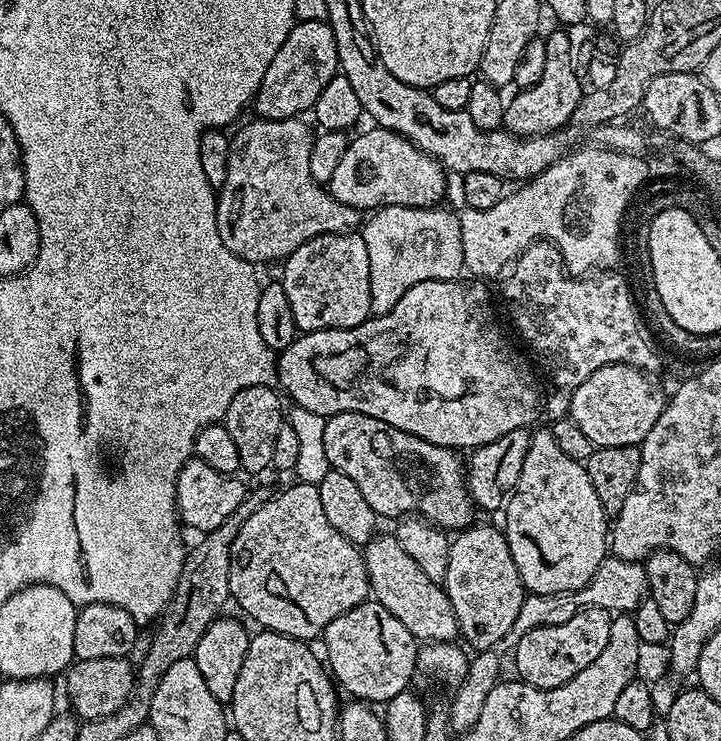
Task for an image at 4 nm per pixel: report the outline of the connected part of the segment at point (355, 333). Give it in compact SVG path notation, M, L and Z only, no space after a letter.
M476 278L418 282L418 286L410 286L410 290L406 290L406 294L395 297L396 305L392 312L381 311L379 314L373 314L353 328L327 328L297 335L296 340L290 342L290 346L286 346L284 352L279 353L276 361L276 380L283 395L287 399L289 396L295 407L305 408L325 418L337 416L343 412L370 414L370 418L390 422L390 426L394 426L398 430L406 430L406 434L414 434L434 446L446 446L457 450L463 450L463 448L475 450L502 438L502 434L510 434L510 430L528 428L531 425L531 420L536 416L536 411L539 408L541 411L542 408L542 396L540 400L540 392L536 389L536 376L532 373L533 365L523 351L520 353L504 337L504 332L500 329L500 320L496 317L496 308L492 305L492 296L484 284L487 283Z

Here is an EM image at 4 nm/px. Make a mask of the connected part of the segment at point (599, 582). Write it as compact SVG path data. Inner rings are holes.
M616 560L613 568L609 570L607 563L598 566L594 578L584 588L577 592L559 592L558 594L528 594L522 602L522 610L518 610L518 618L514 618L514 626L506 630L506 634L500 639L499 651L511 653L518 646L522 634L530 634L530 630L542 626L562 626L566 617L578 612L582 608L608 608L616 614L635 613L636 607L643 600L649 599L648 579L643 563L639 560ZM608 584L612 587L612 604L608 602Z

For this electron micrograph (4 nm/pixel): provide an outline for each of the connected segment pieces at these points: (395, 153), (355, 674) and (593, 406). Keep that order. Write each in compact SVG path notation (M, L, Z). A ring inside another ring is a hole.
M379 126L369 127L369 132L361 136L353 135L348 142L346 154L338 161L334 170L334 178L326 186L328 191L338 202L342 202L351 208L361 210L379 210L386 206L410 206L411 208L431 208L439 205L444 196L445 169L440 161L433 156L427 156L414 142L410 142L402 134L391 132Z
M374 598L346 610L330 626L326 626L322 637L323 655L327 667L341 689L349 692L349 697L360 702L371 702L376 706L387 704L390 698L409 691L412 675L417 675L416 653L418 641L415 636Z
M629 364L602 366L586 382L571 389L568 416L598 448L639 446L654 430L654 422L658 422L666 403L666 392L652 380L655 379L644 369Z

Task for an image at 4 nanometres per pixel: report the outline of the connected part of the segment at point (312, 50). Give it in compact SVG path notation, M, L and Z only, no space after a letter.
M302 20L290 30L286 42L278 46L278 54L266 66L266 78L256 92L255 115L262 120L295 120L303 112L311 113L318 102L318 94L326 90L326 82L338 75L340 59L334 46L334 30L322 20Z

